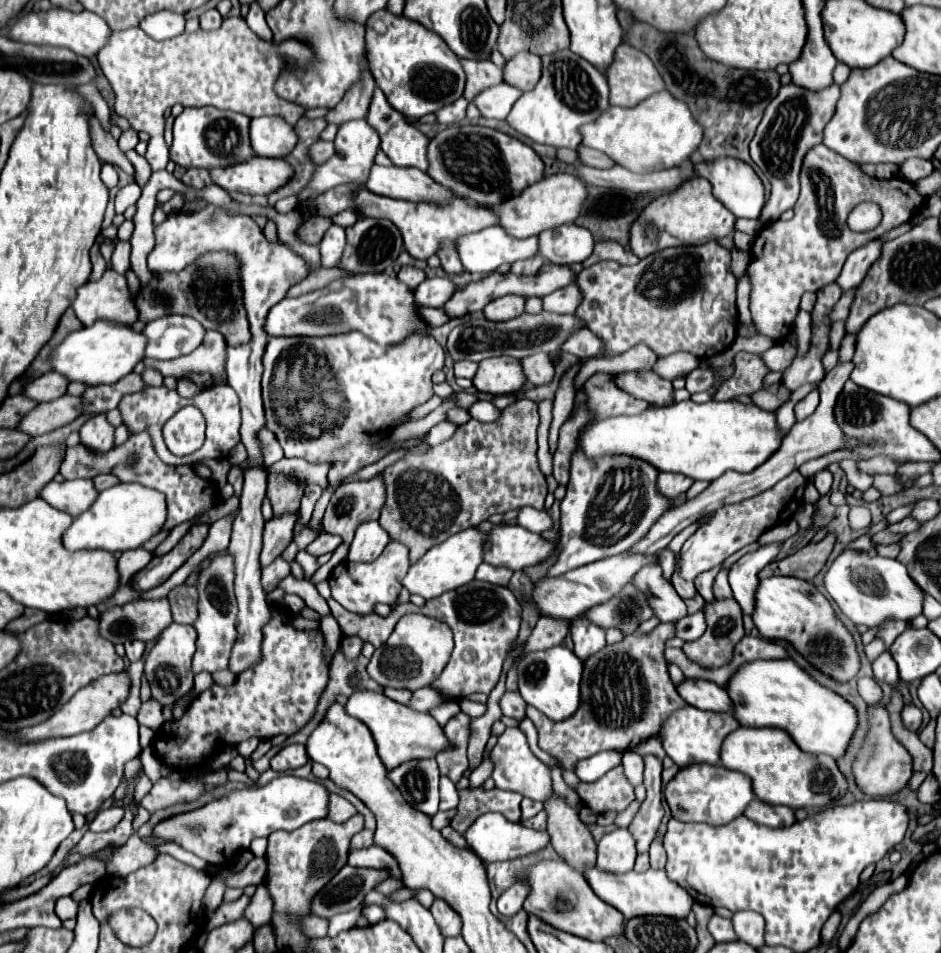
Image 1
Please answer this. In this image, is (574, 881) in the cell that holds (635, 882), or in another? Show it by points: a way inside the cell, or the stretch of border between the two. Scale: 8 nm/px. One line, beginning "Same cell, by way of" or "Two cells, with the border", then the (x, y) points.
Two cells, with the border (583, 872), (584, 877), (588, 880), (590, 887), (596, 892), (596, 895), (599, 895), (600, 899), (618, 909), (625, 919)

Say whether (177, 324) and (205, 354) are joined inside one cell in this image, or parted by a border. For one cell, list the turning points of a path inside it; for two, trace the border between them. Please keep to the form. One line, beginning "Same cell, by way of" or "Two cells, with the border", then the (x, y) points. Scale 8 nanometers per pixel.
Two cells, with the border (150, 362), (168, 363), (169, 360), (189, 355), (192, 351), (196, 350), (196, 347), (203, 343), (207, 330)

